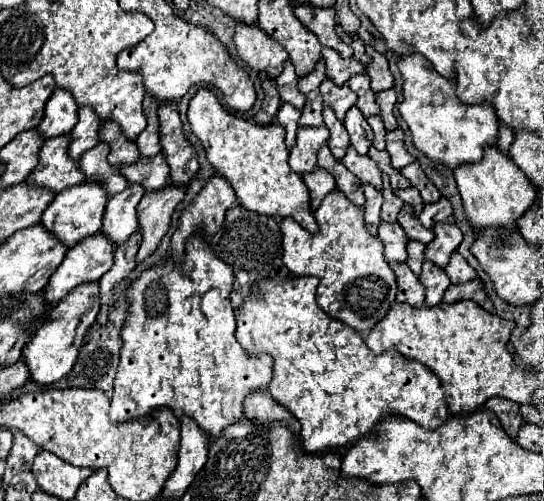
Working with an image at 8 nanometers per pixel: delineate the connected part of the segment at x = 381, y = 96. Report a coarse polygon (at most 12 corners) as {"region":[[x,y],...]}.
{"region":[[394,90],[376,94],[386,130],[396,130]]}

